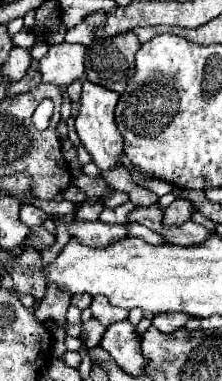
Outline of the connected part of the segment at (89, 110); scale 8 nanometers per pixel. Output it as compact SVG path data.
M83 80L81 108L75 118L75 132L81 138L87 152L91 154L93 162L101 170L111 170L119 162L119 154L123 152L123 138L121 138L121 132L119 132L119 128L115 124L115 116L113 116L117 100L119 100L119 94L113 94L111 90L105 90L89 80Z

